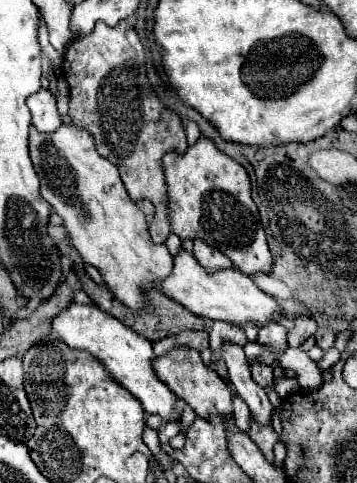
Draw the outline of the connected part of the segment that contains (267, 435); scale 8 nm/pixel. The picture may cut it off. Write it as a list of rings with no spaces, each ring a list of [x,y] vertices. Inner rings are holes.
[[[251,419],[251,427],[249,427],[249,437],[255,441],[255,445],[261,449],[261,453],[265,455],[267,461],[273,461],[273,445],[277,443],[279,435],[273,431],[271,425],[263,427],[263,425],[255,425],[255,421]]]

